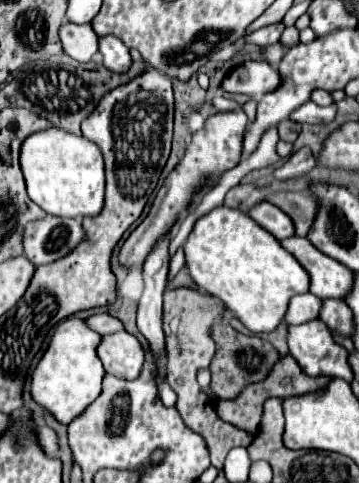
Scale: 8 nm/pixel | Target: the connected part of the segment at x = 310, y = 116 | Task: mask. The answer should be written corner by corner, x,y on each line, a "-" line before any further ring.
314,101
298,107
298,111
294,111
290,115
292,121
298,123
332,123
336,119
336,103
328,105
328,107
320,107

